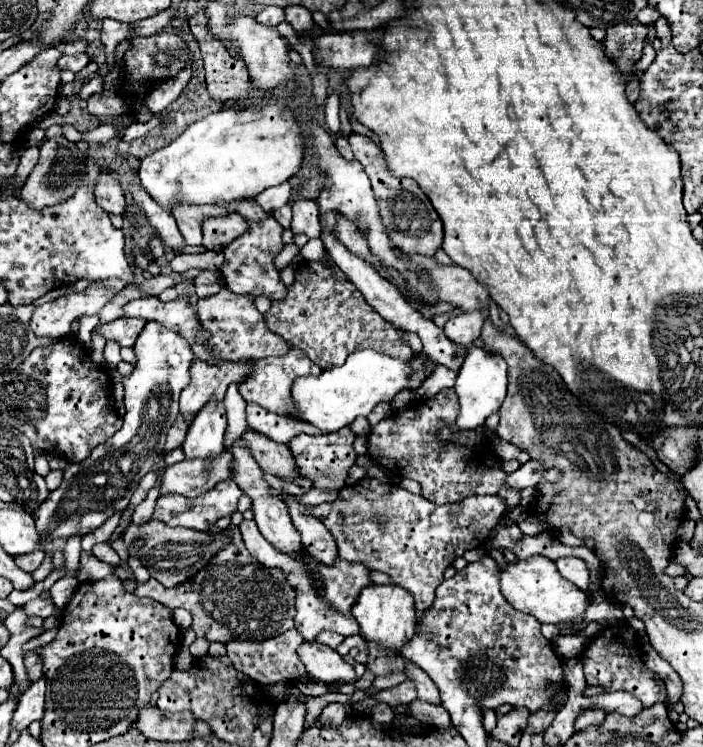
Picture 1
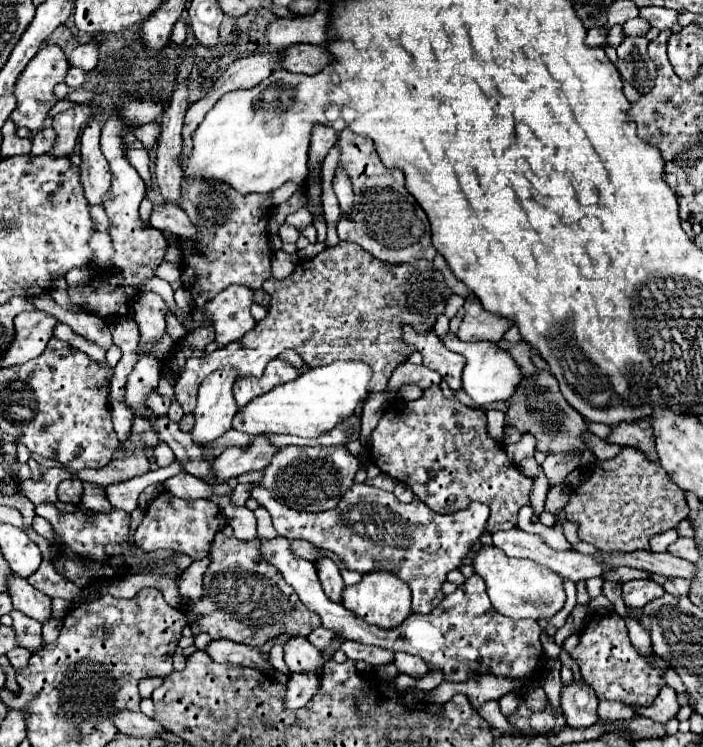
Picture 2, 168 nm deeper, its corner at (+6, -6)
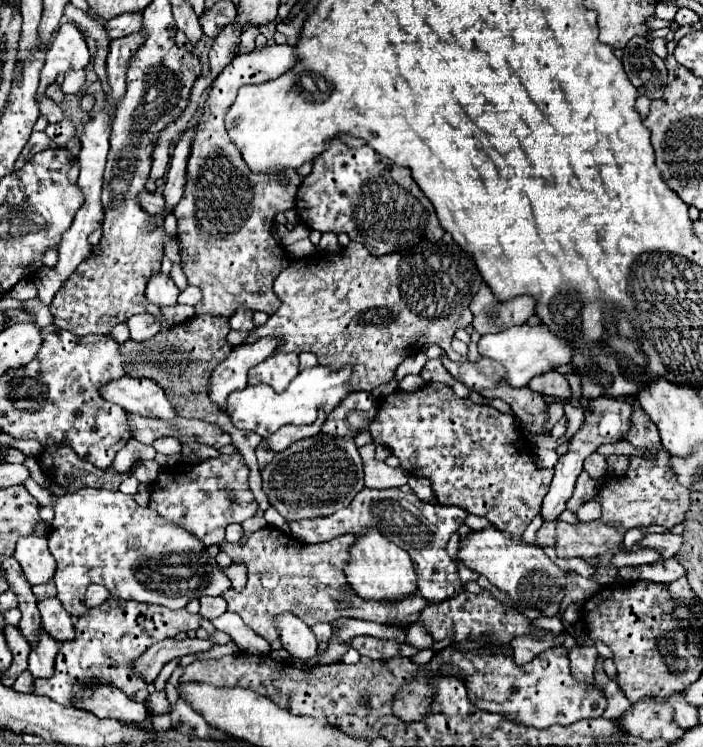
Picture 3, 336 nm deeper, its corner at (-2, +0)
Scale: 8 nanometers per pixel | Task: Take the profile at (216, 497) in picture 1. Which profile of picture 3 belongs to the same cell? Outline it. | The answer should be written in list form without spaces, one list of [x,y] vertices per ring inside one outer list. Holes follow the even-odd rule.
[[[239,453],[205,459],[197,465],[181,463],[171,469],[165,469],[151,485],[149,507],[159,511],[163,519],[179,523],[179,527],[191,531],[191,535],[195,535],[205,547],[221,545],[225,541],[225,527],[229,523],[243,523],[257,511],[257,501],[247,485],[247,475],[249,469]],[[227,487],[235,491],[235,501],[229,501],[229,497],[225,495]]]

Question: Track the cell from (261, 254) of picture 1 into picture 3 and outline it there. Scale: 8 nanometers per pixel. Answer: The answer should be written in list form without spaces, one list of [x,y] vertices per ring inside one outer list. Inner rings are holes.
[[[267,45],[253,53],[237,55],[213,81],[213,91],[199,117],[187,163],[185,193],[173,209],[179,223],[177,239],[183,273],[189,285],[197,285],[203,291],[201,303],[195,305],[199,315],[231,317],[241,307],[273,315],[281,305],[273,293],[273,281],[289,265],[289,259],[273,237],[273,217],[277,211],[293,207],[299,177],[287,177],[283,185],[277,177],[253,173],[225,131],[225,113],[241,85],[275,79],[295,63],[295,45]]]

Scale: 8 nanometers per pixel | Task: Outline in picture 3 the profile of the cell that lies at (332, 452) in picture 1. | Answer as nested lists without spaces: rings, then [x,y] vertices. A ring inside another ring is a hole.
[[[315,435],[277,453],[263,471],[263,491],[285,519],[313,519],[347,507],[363,485],[363,459],[351,437]]]

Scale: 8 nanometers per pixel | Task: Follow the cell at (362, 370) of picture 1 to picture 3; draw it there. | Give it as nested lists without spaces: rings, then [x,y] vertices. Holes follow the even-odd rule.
[[[315,365],[311,369],[303,369],[291,381],[291,385],[283,393],[277,393],[269,385],[249,385],[249,387],[245,387],[241,391],[231,393],[231,397],[229,397],[229,415],[231,415],[231,421],[233,421],[233,425],[237,429],[247,429],[247,431],[253,431],[253,433],[257,433],[261,437],[269,437],[271,433],[275,433],[283,425],[311,425],[311,423],[315,423],[315,419],[319,415],[319,409],[325,415],[329,415],[351,393],[351,389],[349,389],[351,375],[353,375],[353,369],[347,367],[347,365],[343,365],[339,369],[331,369],[327,365]]]

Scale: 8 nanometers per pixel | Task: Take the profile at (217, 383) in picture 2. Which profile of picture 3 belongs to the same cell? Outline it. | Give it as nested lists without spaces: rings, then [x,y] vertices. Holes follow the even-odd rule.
[[[263,337],[251,345],[237,345],[233,347],[231,355],[221,361],[209,379],[209,399],[221,409],[221,413],[229,415],[227,399],[233,391],[243,389],[247,381],[247,371],[271,357],[277,349],[277,341],[273,337]]]

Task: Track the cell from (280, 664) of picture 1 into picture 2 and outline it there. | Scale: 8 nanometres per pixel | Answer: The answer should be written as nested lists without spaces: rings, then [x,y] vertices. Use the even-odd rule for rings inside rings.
[[[227,639],[211,641],[205,647],[205,653],[217,663],[243,665],[243,667],[255,667],[259,671],[271,671],[271,665],[261,659],[259,649],[251,649],[247,645],[239,645],[239,643],[227,641]]]

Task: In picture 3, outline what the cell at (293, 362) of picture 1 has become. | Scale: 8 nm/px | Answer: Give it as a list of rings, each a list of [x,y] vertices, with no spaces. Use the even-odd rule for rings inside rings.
[[[275,353],[263,363],[249,369],[249,385],[271,385],[275,391],[285,391],[287,385],[297,377],[299,363],[297,353]]]

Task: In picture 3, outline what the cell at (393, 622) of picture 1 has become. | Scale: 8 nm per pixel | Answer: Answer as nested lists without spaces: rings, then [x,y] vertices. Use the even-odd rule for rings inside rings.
[[[371,529],[365,537],[357,539],[351,547],[351,559],[345,567],[345,577],[351,589],[361,599],[375,599],[375,601],[399,601],[403,597],[417,593],[417,575],[409,555],[391,543],[387,537],[379,535],[379,531]]]

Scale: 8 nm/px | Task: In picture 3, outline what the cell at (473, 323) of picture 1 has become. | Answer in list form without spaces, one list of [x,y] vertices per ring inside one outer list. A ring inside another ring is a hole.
[[[483,283],[471,301],[473,327],[479,335],[499,333],[513,325],[523,325],[535,313],[535,301],[531,297],[517,297],[499,303],[491,289]]]

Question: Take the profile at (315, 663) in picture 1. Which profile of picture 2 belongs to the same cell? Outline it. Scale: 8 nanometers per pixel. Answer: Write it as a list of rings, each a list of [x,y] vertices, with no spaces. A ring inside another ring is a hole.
[[[291,637],[285,649],[285,663],[291,673],[301,673],[301,671],[311,671],[319,669],[323,665],[321,653],[305,639],[305,637]]]

